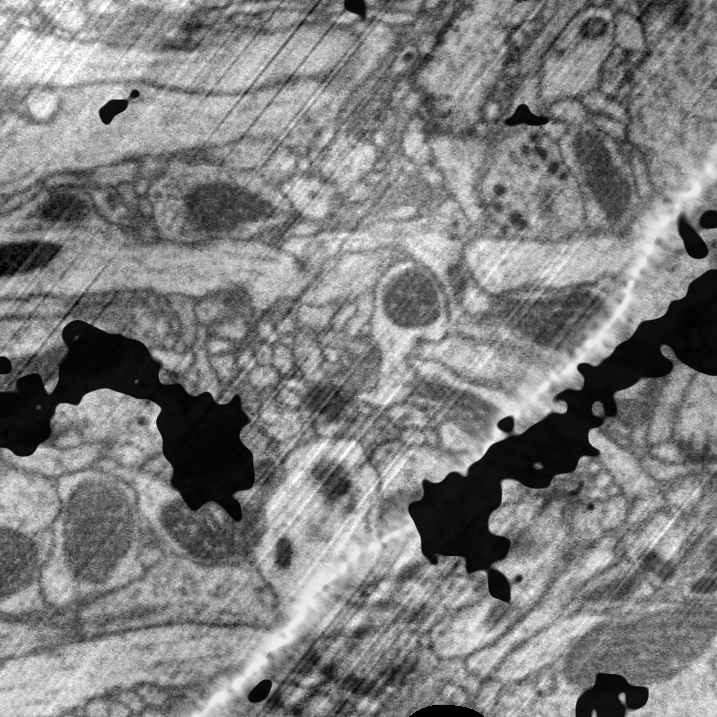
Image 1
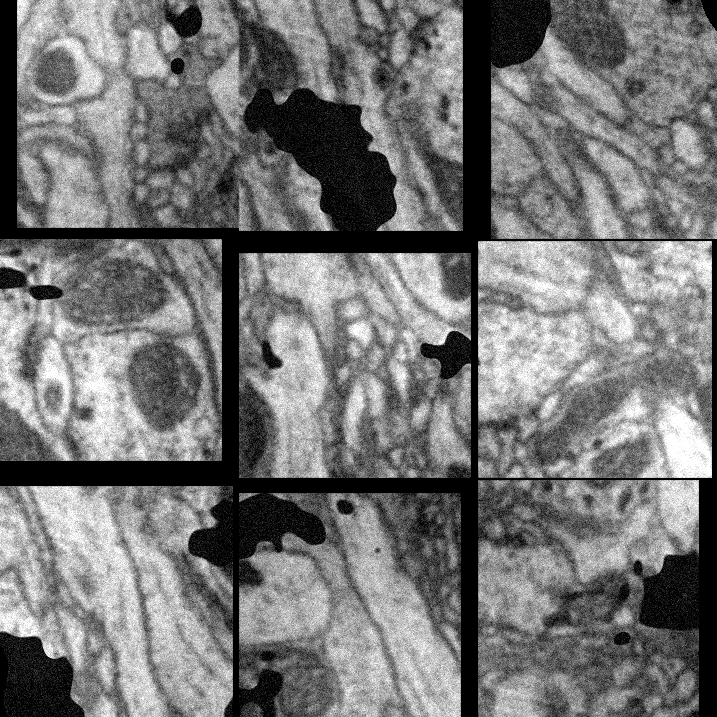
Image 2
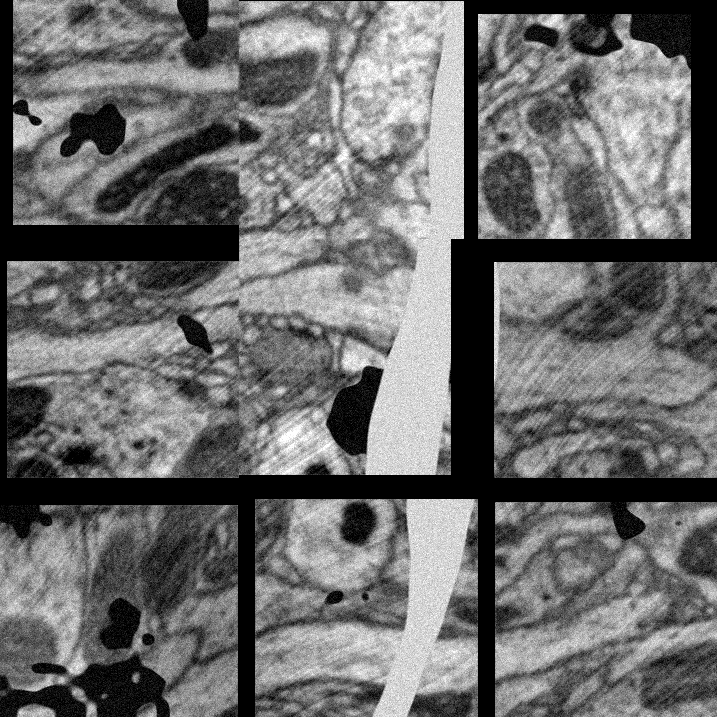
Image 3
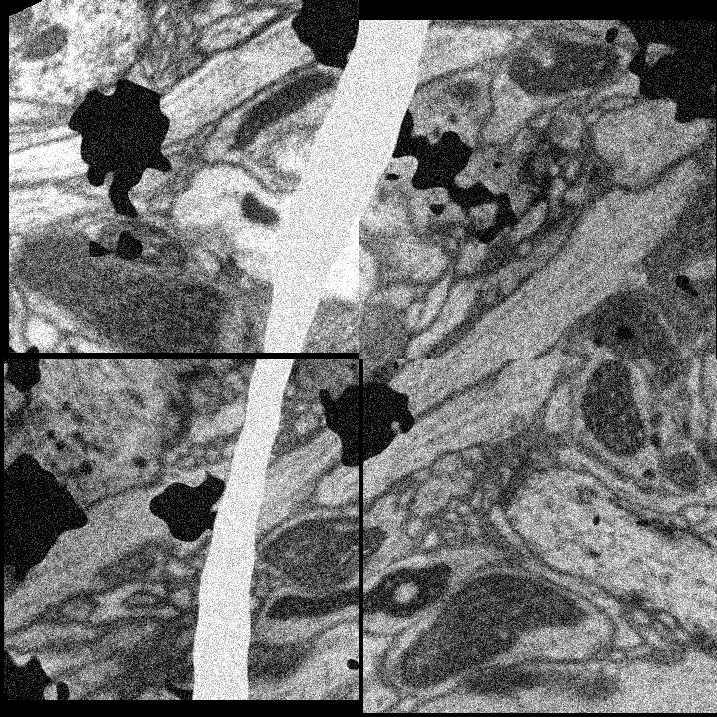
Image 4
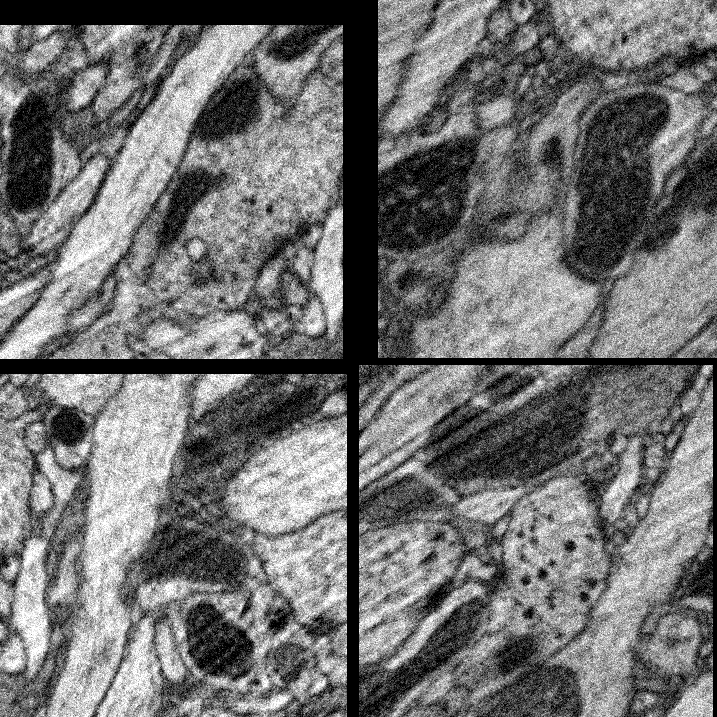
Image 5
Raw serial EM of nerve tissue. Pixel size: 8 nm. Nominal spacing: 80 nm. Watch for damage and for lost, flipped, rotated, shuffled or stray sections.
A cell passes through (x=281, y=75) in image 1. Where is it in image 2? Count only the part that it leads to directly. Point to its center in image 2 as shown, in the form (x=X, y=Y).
(x=540, y=716)

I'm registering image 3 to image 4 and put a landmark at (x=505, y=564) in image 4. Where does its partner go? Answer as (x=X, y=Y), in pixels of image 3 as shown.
(x=307, y=109)

